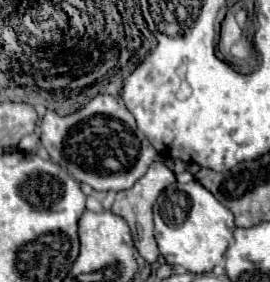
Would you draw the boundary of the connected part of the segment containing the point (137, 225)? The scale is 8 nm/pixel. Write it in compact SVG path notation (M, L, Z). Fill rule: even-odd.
M160 159L160 161L156 161L156 163L152 163L152 165L148 167L146 175L144 175L142 179L138 179L138 183L134 183L134 187L130 187L130 189L126 189L126 191L118 191L118 193L116 193L116 199L114 199L114 205L112 205L112 209L128 221L128 225L130 225L130 229L132 229L132 233L134 233L134 243L136 243L136 247L138 247L138 253L140 253L140 255L144 257L144 261L148 261L148 263L154 263L154 261L158 259L158 255L160 255L160 253L158 253L158 247L156 247L154 225L152 225L152 205L155 204L156 197L160 195L160 191L162 191L166 185L174 183L174 181L176 181L176 179L174 179L174 173L168 169L168 165L164 163L164 159Z

